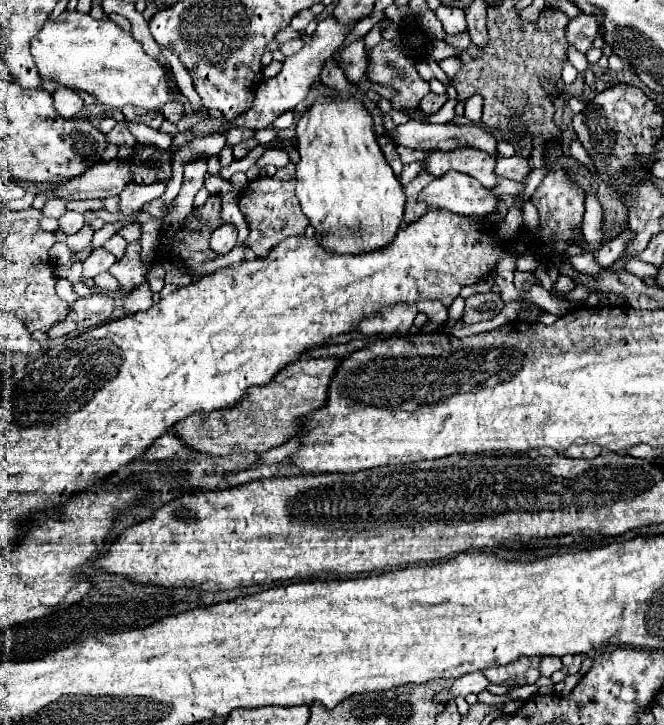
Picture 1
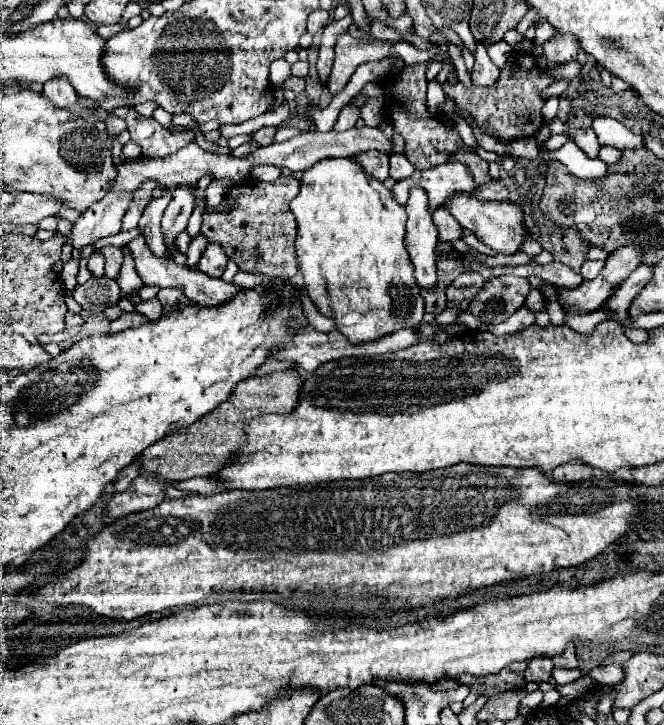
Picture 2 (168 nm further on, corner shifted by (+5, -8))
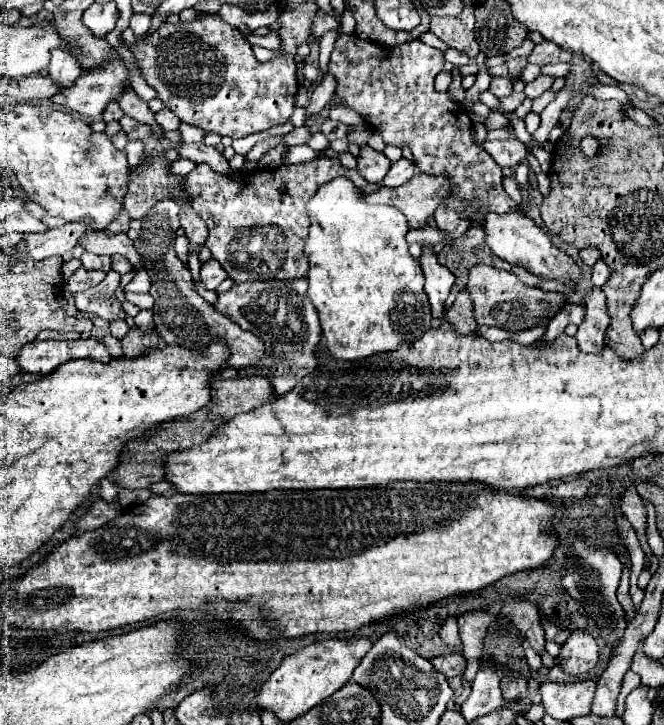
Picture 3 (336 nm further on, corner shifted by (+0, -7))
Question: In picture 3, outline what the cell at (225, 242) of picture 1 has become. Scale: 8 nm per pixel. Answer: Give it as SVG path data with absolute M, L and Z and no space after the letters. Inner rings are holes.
M210 259L208 263L202 265L202 269L200 269L200 283L202 283L206 289L214 291L224 279L226 279L226 271L224 271L224 269L220 267L220 263L216 263L214 259Z

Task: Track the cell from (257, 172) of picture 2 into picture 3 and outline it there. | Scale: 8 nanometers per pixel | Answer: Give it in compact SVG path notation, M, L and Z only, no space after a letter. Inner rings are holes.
M298 145L298 147L290 147L284 163L286 163L286 165L290 165L290 163L308 163L308 161L314 161L314 159L318 159L318 157L320 157L320 153L314 151L312 147L308 147L308 145Z

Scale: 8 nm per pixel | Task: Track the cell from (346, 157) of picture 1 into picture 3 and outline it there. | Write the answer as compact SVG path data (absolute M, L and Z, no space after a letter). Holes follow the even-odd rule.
M336 177L308 201L312 219L304 251L308 253L308 295L318 311L322 337L328 353L340 361L356 361L384 351L396 351L400 343L414 343L430 329L430 303L424 293L420 263L410 255L406 243L406 217L396 207L370 207L360 199L354 183Z

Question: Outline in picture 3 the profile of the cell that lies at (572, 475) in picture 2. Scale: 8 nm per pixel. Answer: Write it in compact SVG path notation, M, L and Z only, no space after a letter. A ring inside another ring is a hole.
M574 479L574 481L566 481L566 483L560 481L558 487L552 487L552 497L582 499L590 487L592 487L592 483L584 481L584 479Z

